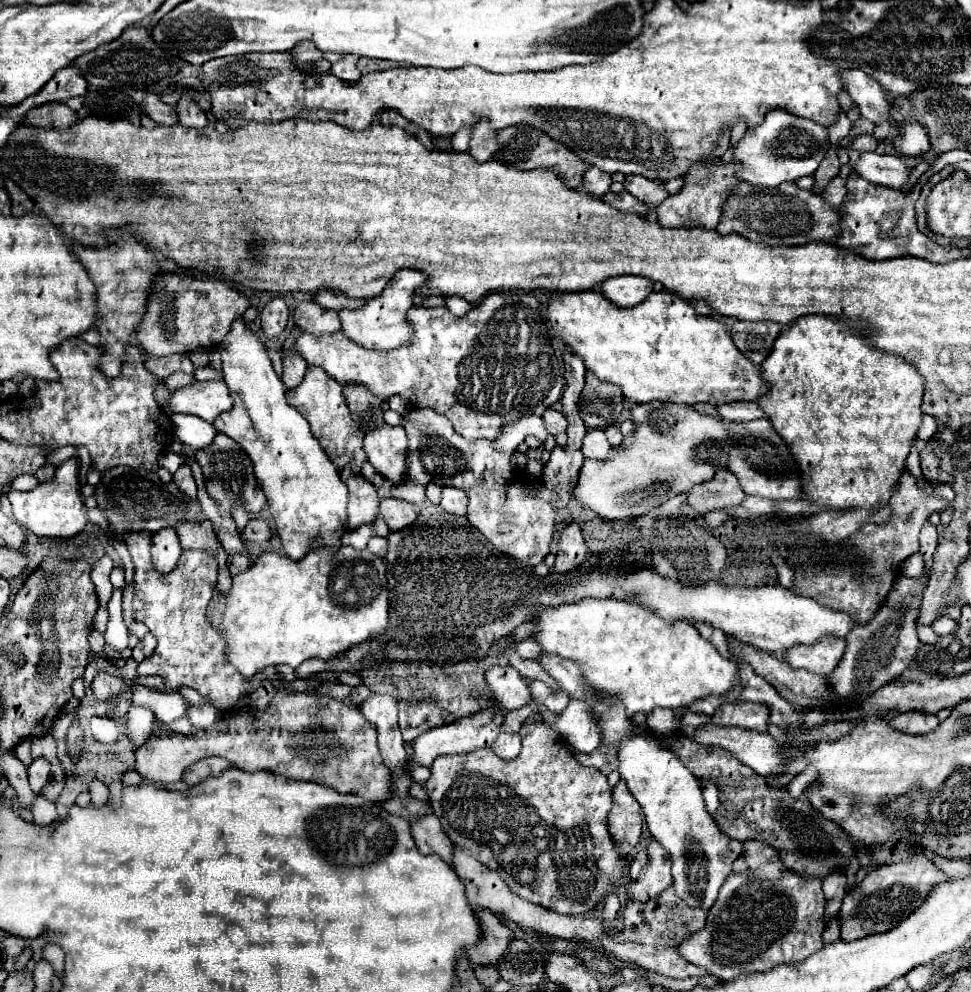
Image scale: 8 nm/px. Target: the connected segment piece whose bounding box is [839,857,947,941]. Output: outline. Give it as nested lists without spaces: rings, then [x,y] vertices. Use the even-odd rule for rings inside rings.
[[[915,857],[911,861],[901,863],[889,863],[883,867],[873,869],[853,891],[849,891],[843,899],[841,911],[839,911],[839,929],[843,941],[855,941],[861,937],[867,937],[869,933],[881,933],[889,927],[895,927],[897,919],[903,919],[929,895],[929,889],[945,881],[947,875],[939,871],[931,859],[927,857]]]

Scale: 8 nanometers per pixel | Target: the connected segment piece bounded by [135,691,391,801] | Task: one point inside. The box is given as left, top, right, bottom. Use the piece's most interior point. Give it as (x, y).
(306, 738)

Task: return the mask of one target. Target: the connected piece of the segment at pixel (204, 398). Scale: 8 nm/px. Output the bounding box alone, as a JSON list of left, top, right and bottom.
[169,381,231,423]

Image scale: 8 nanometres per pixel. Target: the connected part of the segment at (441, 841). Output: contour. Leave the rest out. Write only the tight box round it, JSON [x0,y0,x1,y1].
[411,813,453,865]

